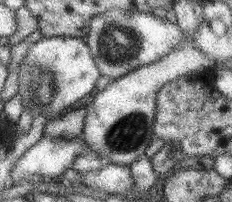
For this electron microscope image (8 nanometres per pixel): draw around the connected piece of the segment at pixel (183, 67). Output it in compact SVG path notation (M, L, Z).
M182 41L161 59L136 67L124 76L109 81L103 89L93 92L92 101L83 108L84 126L81 133L85 146L99 156L102 166L126 166L142 158L145 156L146 146L154 140L155 100L161 86L181 76L201 72L215 65L215 62L197 49L192 41Z

